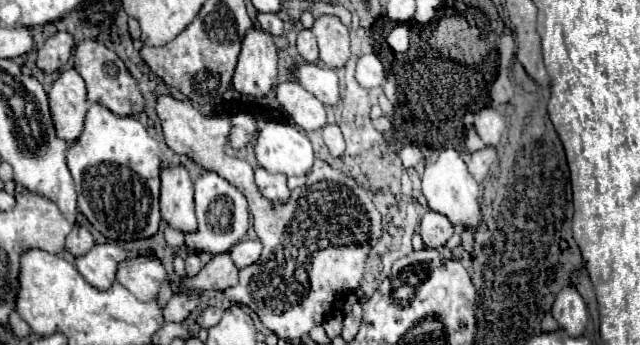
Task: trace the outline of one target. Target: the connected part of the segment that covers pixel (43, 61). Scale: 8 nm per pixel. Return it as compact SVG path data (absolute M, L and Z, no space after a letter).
M56 32L38 50L36 66L44 72L56 72L68 62L72 48L74 48L74 38L68 32Z

